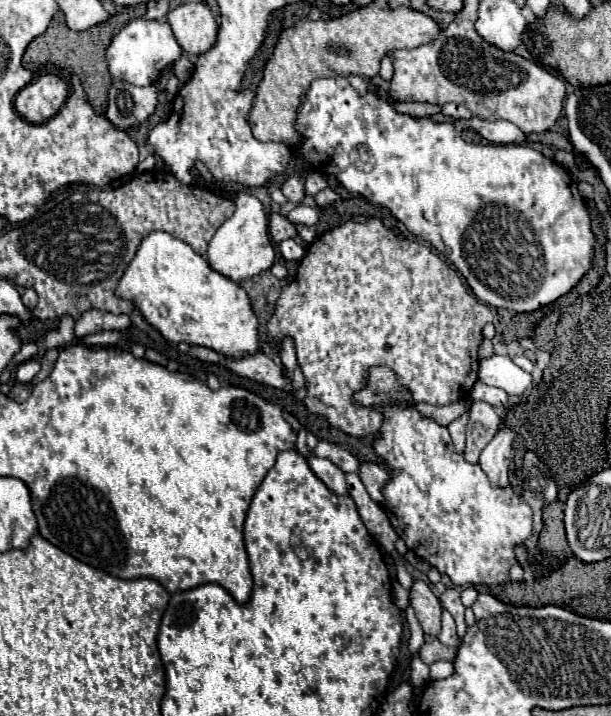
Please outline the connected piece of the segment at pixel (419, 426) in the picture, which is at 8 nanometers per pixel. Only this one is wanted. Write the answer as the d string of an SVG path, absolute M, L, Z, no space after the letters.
M374 367L368 375L368 387L358 391L354 397L362 405L372 403L390 403L384 409L384 421L380 427L380 439L374 441L374 451L384 459L390 467L392 481L384 487L384 511L390 515L390 523L396 529L398 537L402 537L410 551L436 567L442 575L448 575L456 587L466 585L500 585L508 583L508 569L516 565L514 547L522 545L526 537L532 535L532 511L520 495L514 495L510 487L494 489L490 487L480 465L470 465L462 459L460 453L454 451L450 433L446 427L438 427L438 423L430 419L422 419L418 411L414 411L414 401L408 391L400 387L394 373L386 367Z

